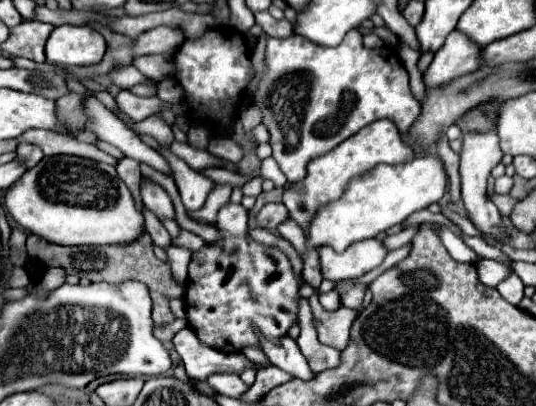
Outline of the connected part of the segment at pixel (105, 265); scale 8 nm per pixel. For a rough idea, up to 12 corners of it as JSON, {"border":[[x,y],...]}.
{"border":[[148,233],[132,245],[62,247],[28,235],[30,259],[106,283],[148,287],[154,325],[184,297]]}

